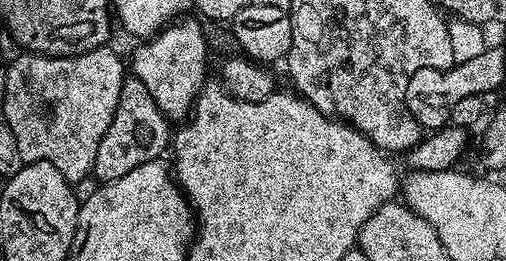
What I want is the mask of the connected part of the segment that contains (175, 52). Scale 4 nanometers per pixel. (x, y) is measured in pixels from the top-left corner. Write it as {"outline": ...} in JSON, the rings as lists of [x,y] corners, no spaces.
{"outline":[[[182,17],[158,32],[150,39],[139,42],[134,56],[128,59],[133,78],[144,81],[145,88],[152,95],[152,101],[167,120],[182,121],[189,116],[195,99],[207,86],[206,79],[206,35],[191,17]]]}

